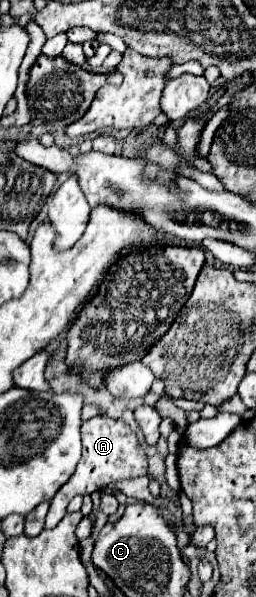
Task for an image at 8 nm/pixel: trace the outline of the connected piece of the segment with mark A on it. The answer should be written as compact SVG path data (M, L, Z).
M97 415L97 417L93 417L93 419L83 423L81 435L83 435L83 457L77 463L77 469L71 475L71 479L51 499L51 507L49 507L49 513L47 513L47 519L45 519L45 527L47 529L53 529L63 519L67 503L75 495L93 493L93 491L105 487L111 481L139 477L139 475L147 473L147 455L139 447L135 433L123 421L115 421L115 419Z

